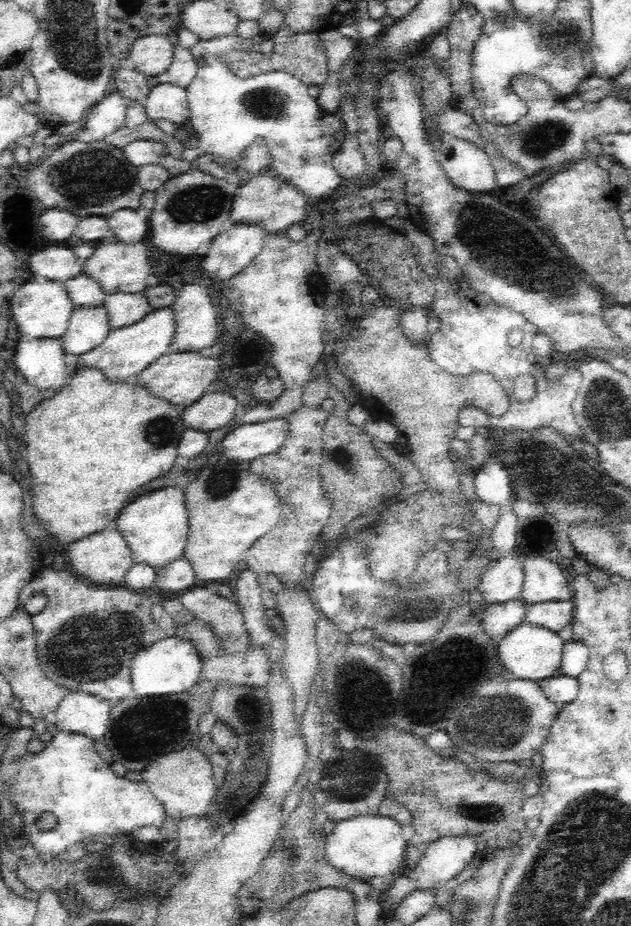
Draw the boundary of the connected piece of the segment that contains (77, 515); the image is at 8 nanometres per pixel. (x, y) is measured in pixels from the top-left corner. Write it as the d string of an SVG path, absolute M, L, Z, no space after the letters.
M78 368L70 372L64 386L53 394L40 398L38 406L22 422L24 441L28 450L26 458L30 474L25 472L26 482L34 494L33 514L38 516L42 526L58 540L58 544L69 545L88 534L100 532L116 522L120 506L126 504L128 494L156 476L166 475L174 466L178 456L177 448L184 427L179 408L152 396L135 381L110 382L97 368Z

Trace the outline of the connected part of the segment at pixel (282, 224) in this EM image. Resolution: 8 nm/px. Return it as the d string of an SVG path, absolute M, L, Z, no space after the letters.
M266 172L237 188L231 206L230 223L255 224L266 233L276 233L304 221L313 200L285 180Z

